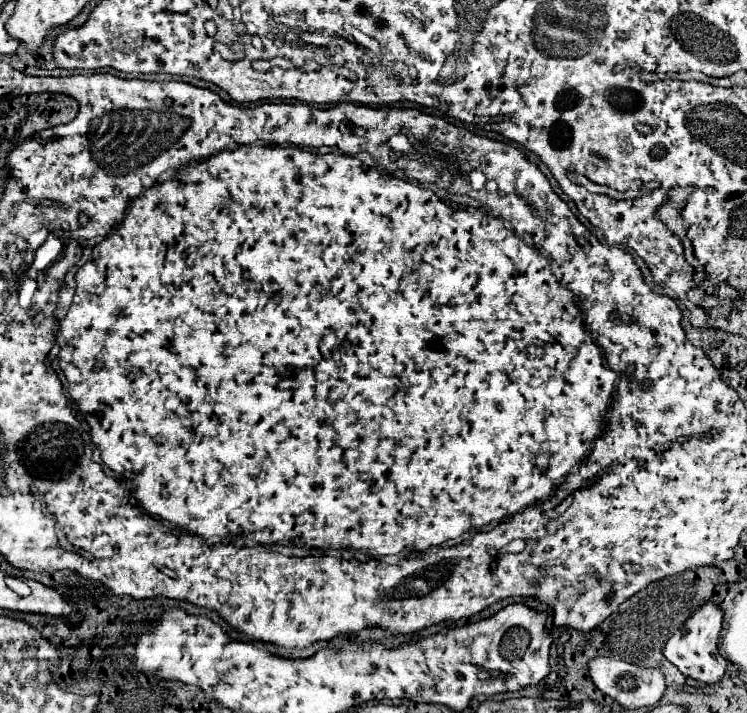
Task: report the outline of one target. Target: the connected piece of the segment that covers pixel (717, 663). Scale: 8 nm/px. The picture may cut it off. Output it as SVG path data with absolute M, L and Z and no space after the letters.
M706 602L702 604L684 624L678 632L672 634L672 638L666 642L664 646L664 656L666 660L670 660L684 676L690 676L694 680L706 682L706 684L714 684L718 682L724 672L726 672L726 660L720 656L718 652L718 636L722 630L722 620L724 620L724 612L720 610L720 606Z

